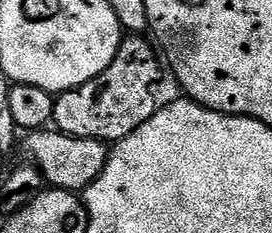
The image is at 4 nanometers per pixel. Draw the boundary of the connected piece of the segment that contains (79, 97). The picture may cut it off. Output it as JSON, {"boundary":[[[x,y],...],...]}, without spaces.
{"boundary":[[[140,35],[125,36],[114,55],[114,63],[110,63],[102,75],[87,81],[81,89],[72,89],[55,98],[54,125],[59,132],[71,137],[115,143],[130,135],[130,131],[142,127],[142,123],[156,113],[156,84],[160,81],[162,61],[153,42],[144,40],[148,39]]]}

